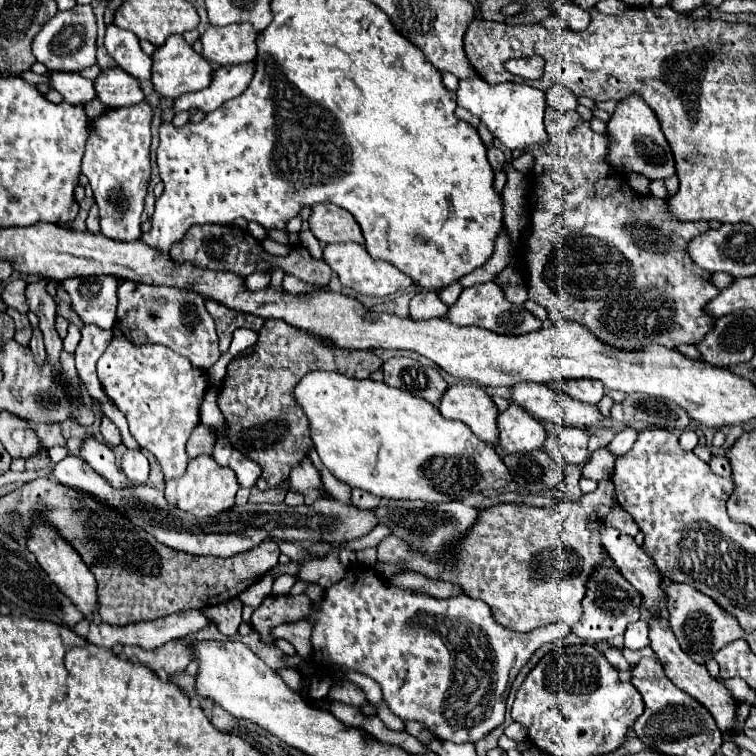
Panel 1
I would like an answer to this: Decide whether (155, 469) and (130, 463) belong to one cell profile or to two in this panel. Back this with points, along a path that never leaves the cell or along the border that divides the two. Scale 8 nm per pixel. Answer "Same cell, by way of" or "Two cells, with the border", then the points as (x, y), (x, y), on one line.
Two cells, with the border (140, 449), (140, 451), (144, 454), (144, 456), (146, 456), (150, 464), (148, 483)

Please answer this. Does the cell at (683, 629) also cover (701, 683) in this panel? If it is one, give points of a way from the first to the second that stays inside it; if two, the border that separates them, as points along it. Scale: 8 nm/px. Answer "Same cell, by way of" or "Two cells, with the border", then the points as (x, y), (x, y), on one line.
Two cells, with the border (666, 617), (681, 648), (695, 662), (706, 665)

